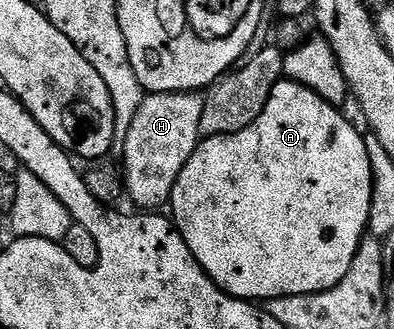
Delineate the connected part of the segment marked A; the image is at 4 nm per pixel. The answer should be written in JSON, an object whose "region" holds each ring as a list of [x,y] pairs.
{"region":[[[286,79],[279,81],[273,87],[273,91],[269,95],[269,103],[265,103],[265,111],[261,111],[261,115],[249,127],[245,127],[236,133],[226,133],[220,137],[205,137],[200,140],[196,149],[189,157],[189,161],[185,163],[180,177],[177,178],[174,189],[173,204],[175,203],[175,213],[173,212],[173,224],[179,230],[179,234],[185,239],[185,243],[189,247],[189,251],[193,251],[193,259],[197,259],[197,263],[211,277],[212,281],[219,286],[223,292],[228,293],[230,297],[238,297],[240,301],[249,301],[252,303],[264,303],[269,300],[277,299],[281,296],[305,296],[310,293],[324,292],[331,289],[334,285],[341,283],[349,272],[354,257],[358,253],[365,234],[368,232],[367,220],[369,219],[369,207],[371,206],[371,164],[369,163],[369,151],[367,150],[368,142],[363,141],[363,137],[342,117],[340,110],[336,106],[331,105],[325,99],[321,99],[313,91],[309,91],[305,87],[301,87],[295,81]]]}

